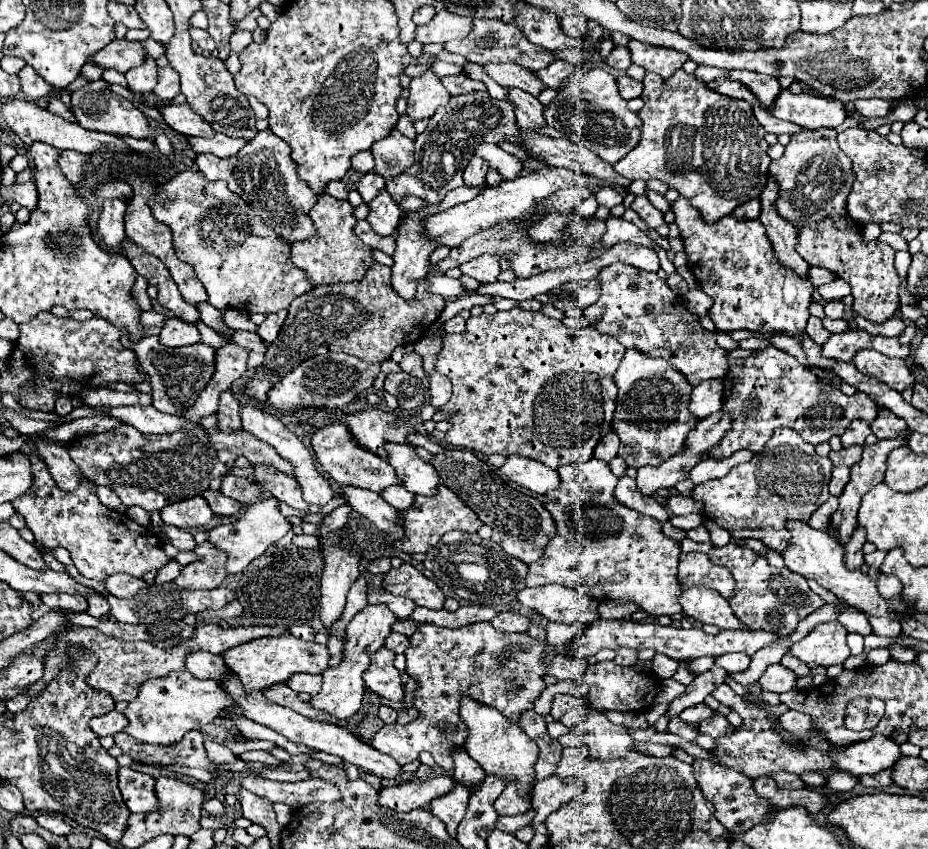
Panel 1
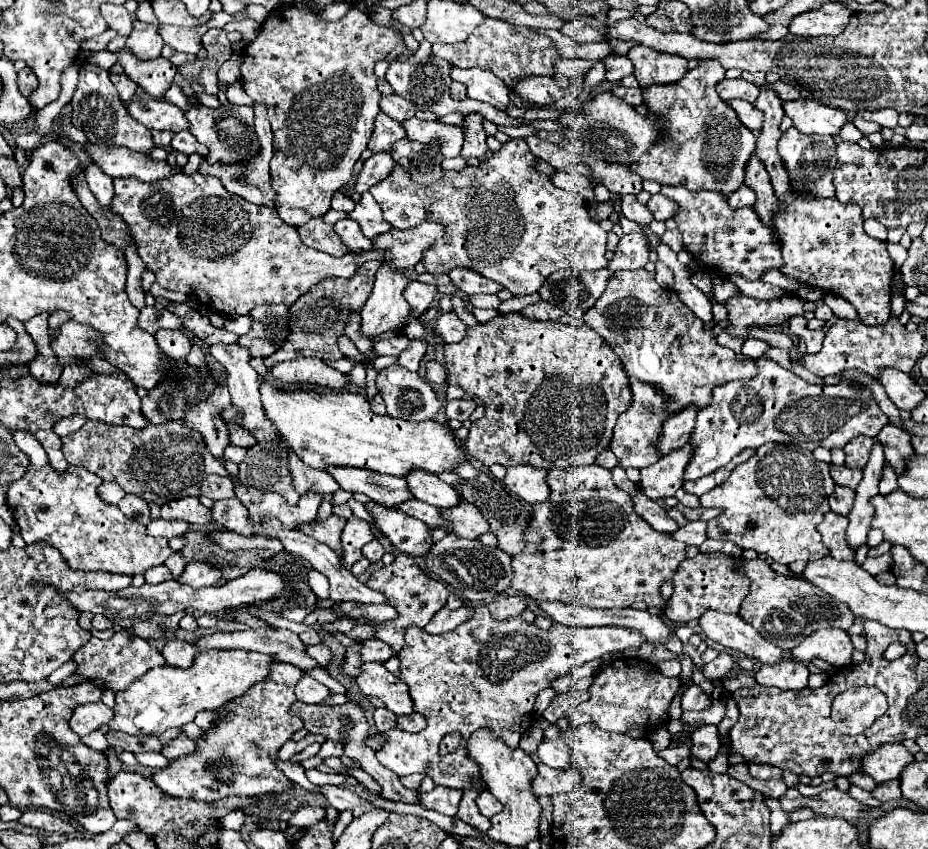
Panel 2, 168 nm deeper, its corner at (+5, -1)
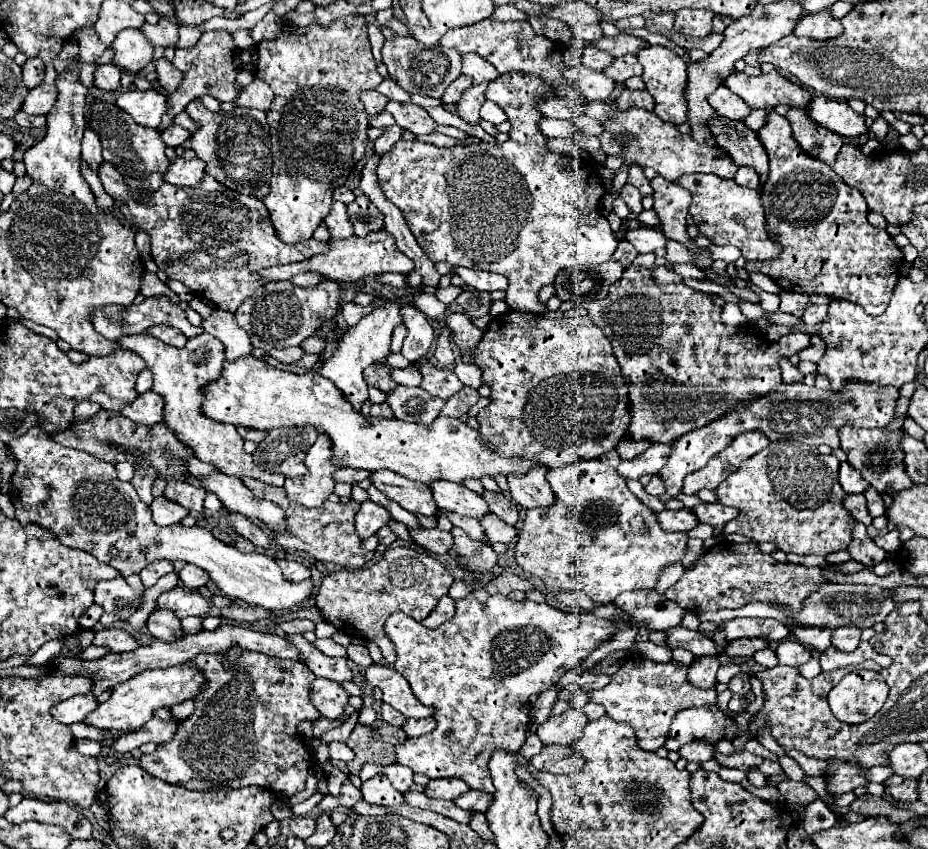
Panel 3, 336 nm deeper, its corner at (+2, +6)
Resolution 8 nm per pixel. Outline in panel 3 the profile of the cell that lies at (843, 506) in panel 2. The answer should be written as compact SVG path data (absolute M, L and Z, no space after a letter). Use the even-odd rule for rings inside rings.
M846 494L846 496L844 496L844 508L848 510L848 514L850 514L854 520L870 526L872 518L870 518L870 514L868 514L868 510L866 510L864 494Z

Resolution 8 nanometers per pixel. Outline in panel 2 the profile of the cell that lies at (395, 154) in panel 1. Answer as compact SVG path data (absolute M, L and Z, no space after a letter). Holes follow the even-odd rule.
M381 111L381 113L375 117L373 135L371 135L371 139L369 139L369 149L371 149L373 153L381 153L381 151L389 153L391 147L393 147L393 143L395 143L397 139L403 139L403 137L405 137L403 127L401 127L395 119L387 117L387 115Z

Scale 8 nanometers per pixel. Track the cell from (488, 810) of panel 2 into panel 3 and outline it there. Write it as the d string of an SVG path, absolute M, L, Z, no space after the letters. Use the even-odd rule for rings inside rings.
M470 790L466 794L462 794L460 798L456 798L456 804L464 810L480 810L486 812L492 804L492 794L484 794L478 790Z

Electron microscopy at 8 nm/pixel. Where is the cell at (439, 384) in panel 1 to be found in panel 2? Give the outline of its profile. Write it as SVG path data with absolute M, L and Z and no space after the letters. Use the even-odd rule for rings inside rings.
M431 359L431 361L425 365L425 377L427 377L429 383L443 385L443 383L445 383L445 367L443 367L439 361Z

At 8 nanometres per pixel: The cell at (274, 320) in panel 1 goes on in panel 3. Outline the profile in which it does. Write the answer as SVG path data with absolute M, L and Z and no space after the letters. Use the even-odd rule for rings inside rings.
M322 280L318 286L300 288L292 282L272 282L254 292L244 304L236 310L236 322L250 334L254 348L270 352L274 348L300 346L302 340L312 336L312 332L326 320L336 314L340 302L340 290L336 284Z

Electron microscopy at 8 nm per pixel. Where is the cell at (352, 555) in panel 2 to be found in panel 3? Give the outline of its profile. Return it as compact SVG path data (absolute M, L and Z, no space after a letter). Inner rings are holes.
M366 500L366 502L362 502L362 506L356 512L354 520L356 520L356 524L354 524L356 532L364 540L364 538L374 536L378 532L378 528L386 526L388 520L390 520L390 514L384 506L378 506L378 504Z

